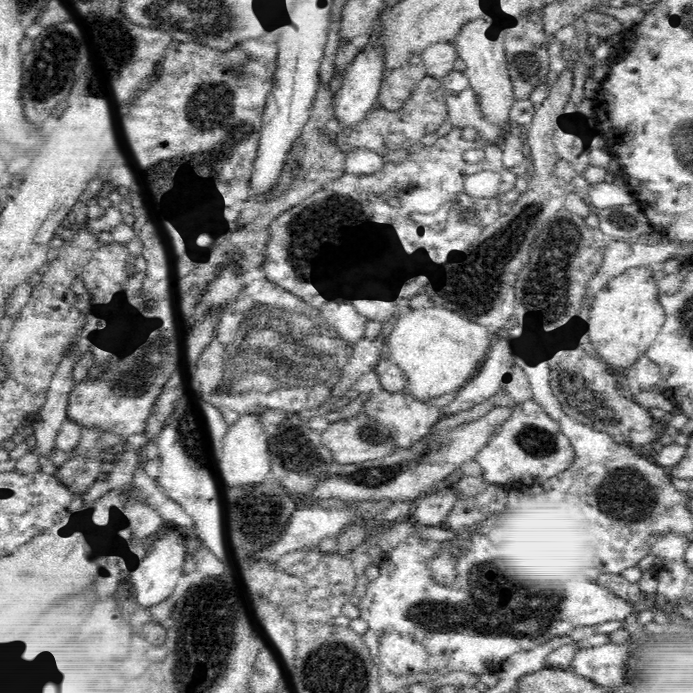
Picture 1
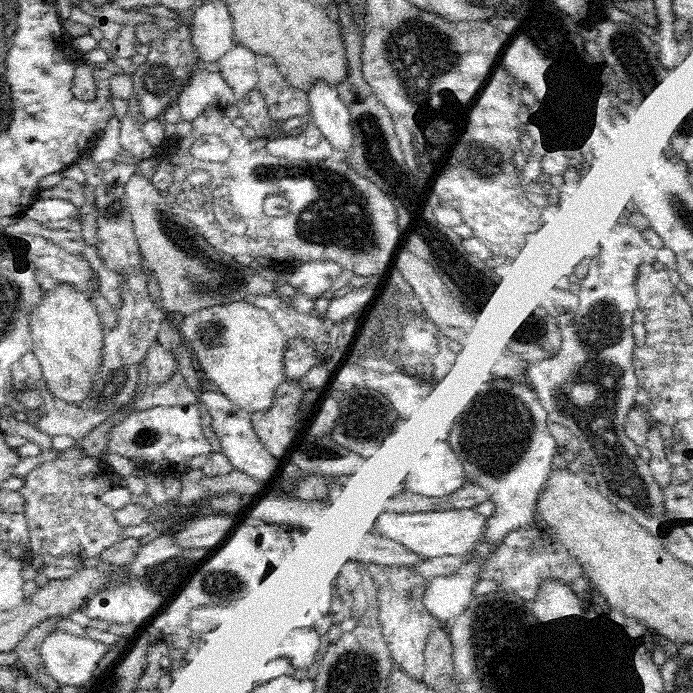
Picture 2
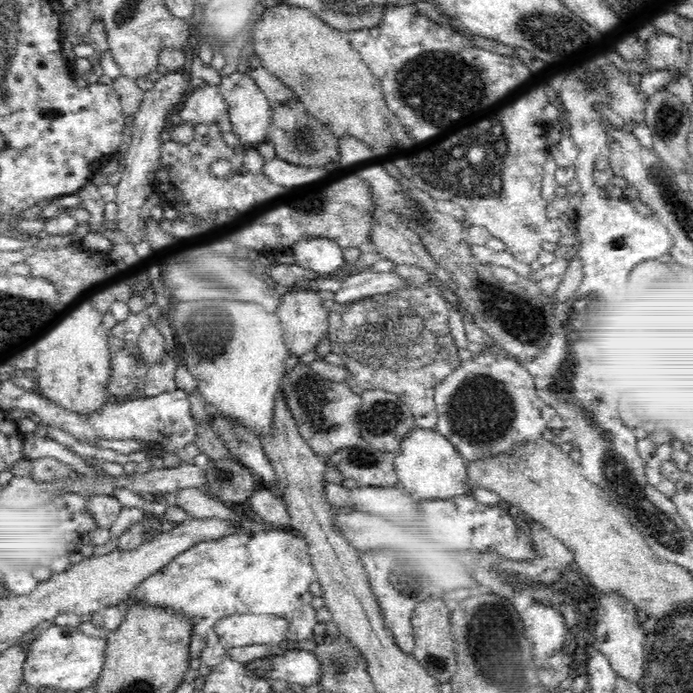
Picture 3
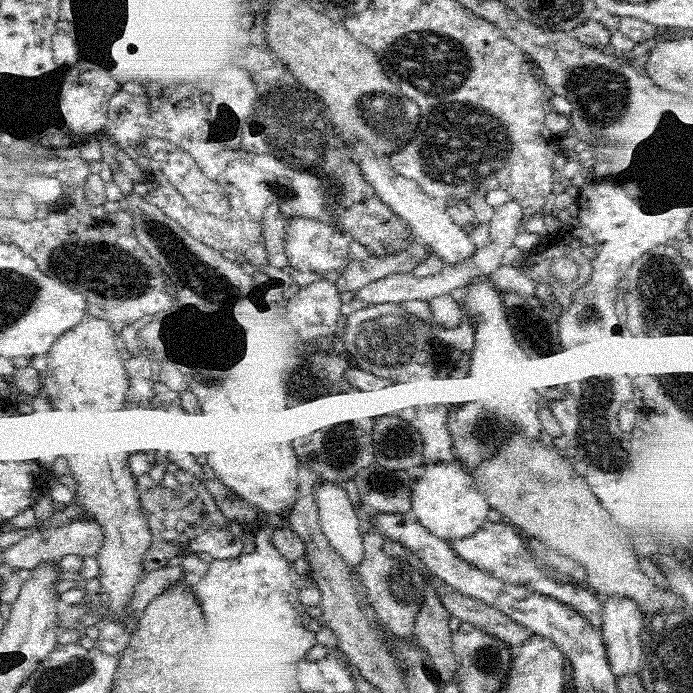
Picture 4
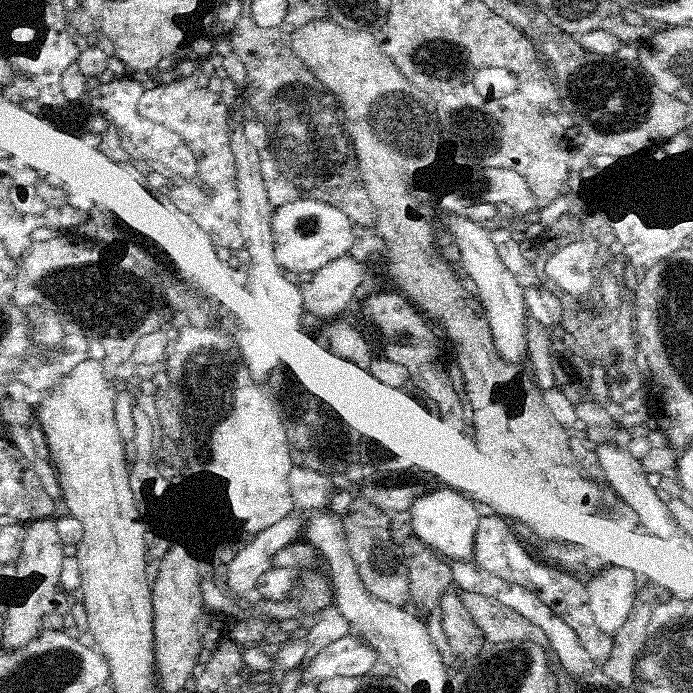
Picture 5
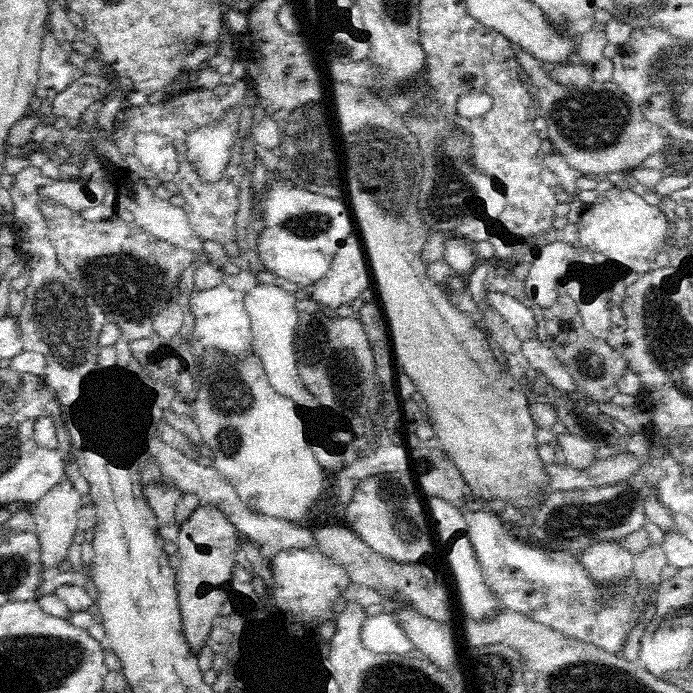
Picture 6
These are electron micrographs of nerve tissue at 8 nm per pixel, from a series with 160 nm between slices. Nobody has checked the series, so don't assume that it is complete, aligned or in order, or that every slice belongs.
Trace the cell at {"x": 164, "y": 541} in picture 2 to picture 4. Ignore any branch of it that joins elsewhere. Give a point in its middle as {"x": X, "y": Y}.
{"x": 253, "y": 597}

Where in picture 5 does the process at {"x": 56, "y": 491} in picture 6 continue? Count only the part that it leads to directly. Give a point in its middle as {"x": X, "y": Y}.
{"x": 42, "y": 558}

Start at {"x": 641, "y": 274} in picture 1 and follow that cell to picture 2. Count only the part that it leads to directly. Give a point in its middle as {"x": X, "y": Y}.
{"x": 68, "y": 335}

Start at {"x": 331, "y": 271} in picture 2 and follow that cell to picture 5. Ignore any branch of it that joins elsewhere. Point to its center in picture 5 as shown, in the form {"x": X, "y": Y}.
{"x": 307, "y": 234}

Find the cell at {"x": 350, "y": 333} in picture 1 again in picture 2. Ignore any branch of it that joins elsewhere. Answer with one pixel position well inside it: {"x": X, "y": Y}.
{"x": 340, "y": 307}

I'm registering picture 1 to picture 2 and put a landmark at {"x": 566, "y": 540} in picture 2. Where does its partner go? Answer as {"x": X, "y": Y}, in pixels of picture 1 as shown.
{"x": 146, "y": 530}

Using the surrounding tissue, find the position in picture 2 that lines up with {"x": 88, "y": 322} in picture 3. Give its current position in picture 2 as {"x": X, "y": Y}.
{"x": 92, "y": 333}

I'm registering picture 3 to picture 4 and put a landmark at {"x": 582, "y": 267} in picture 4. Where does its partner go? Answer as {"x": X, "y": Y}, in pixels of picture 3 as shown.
{"x": 581, "y": 282}

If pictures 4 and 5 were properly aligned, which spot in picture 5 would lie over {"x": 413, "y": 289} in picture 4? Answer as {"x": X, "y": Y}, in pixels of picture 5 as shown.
{"x": 425, "y": 280}

